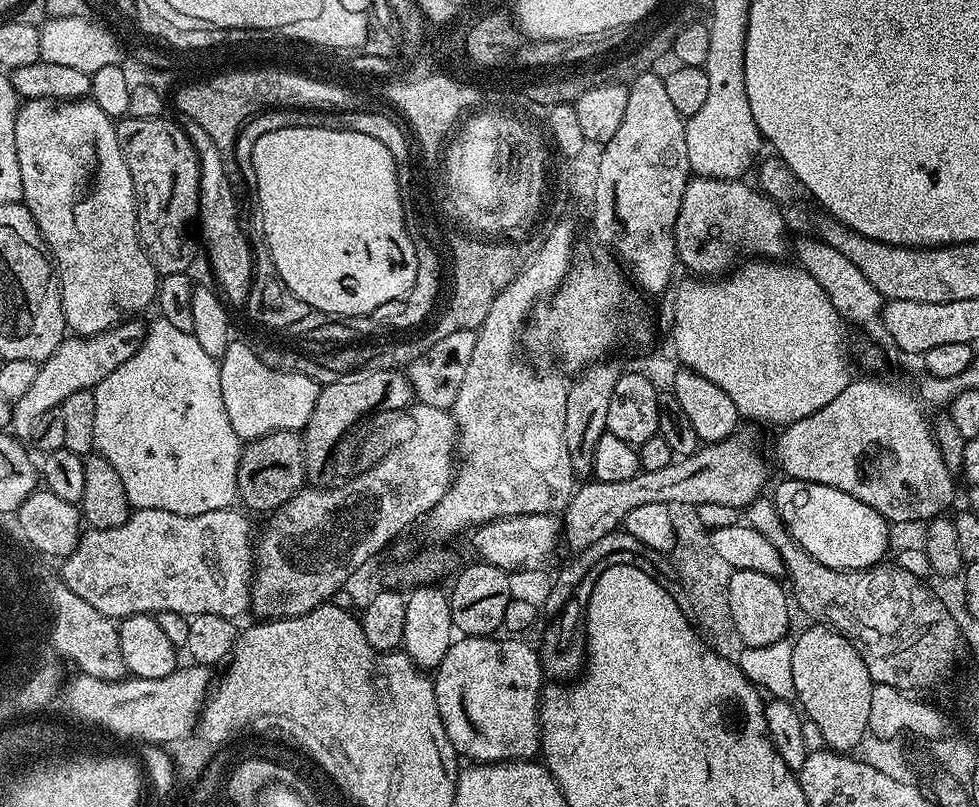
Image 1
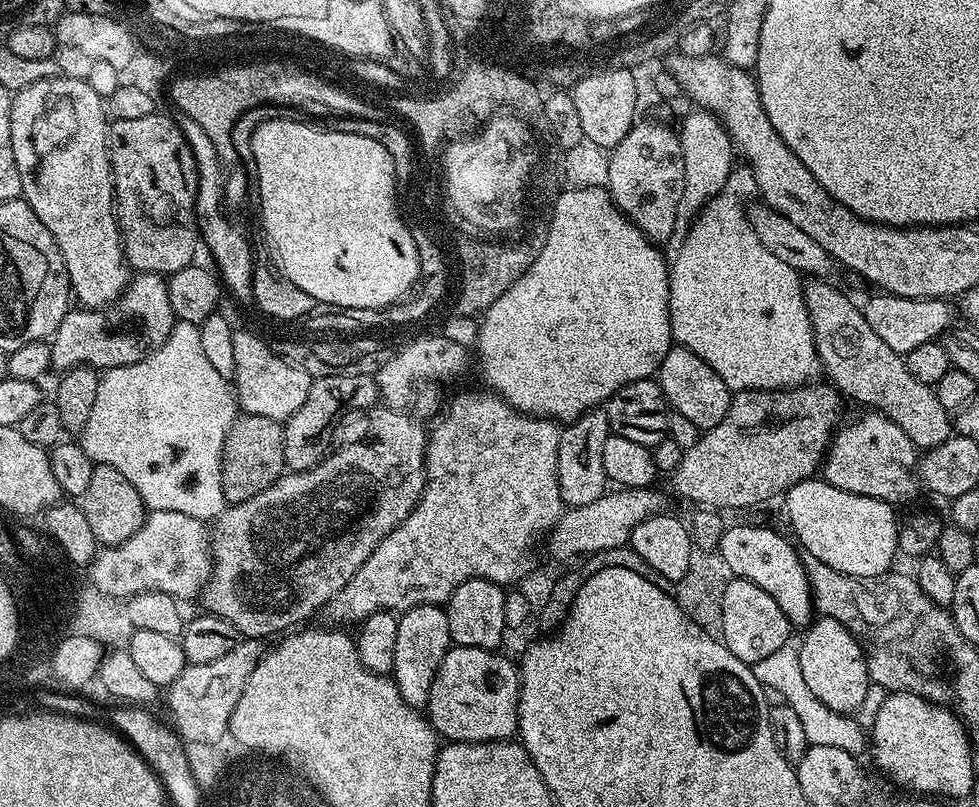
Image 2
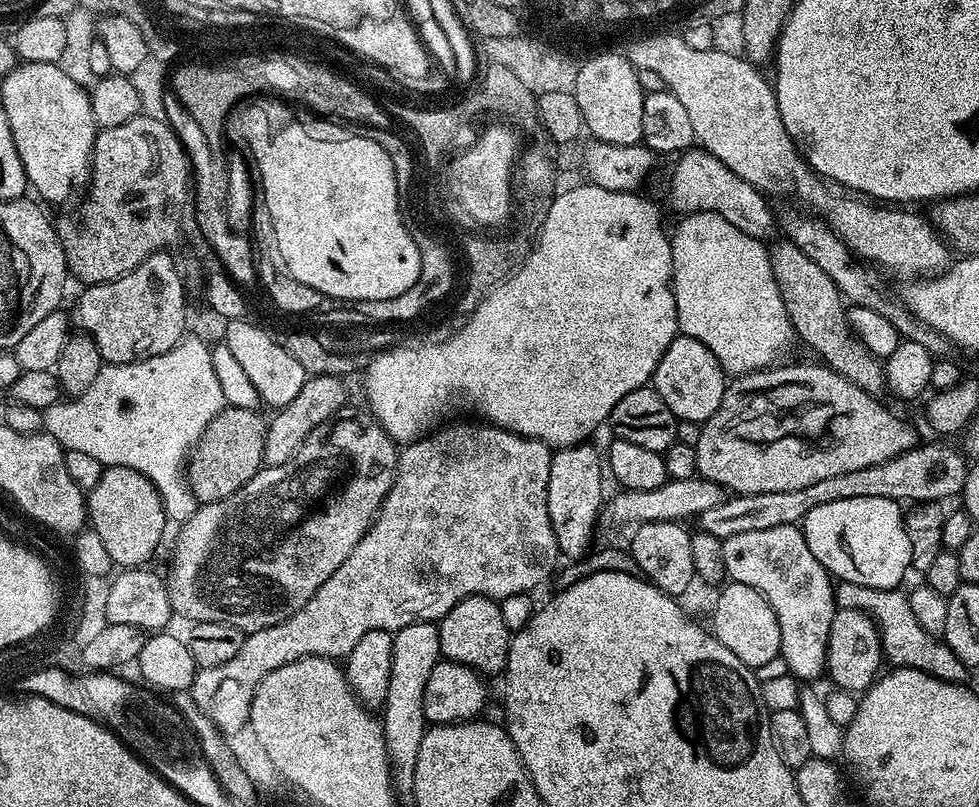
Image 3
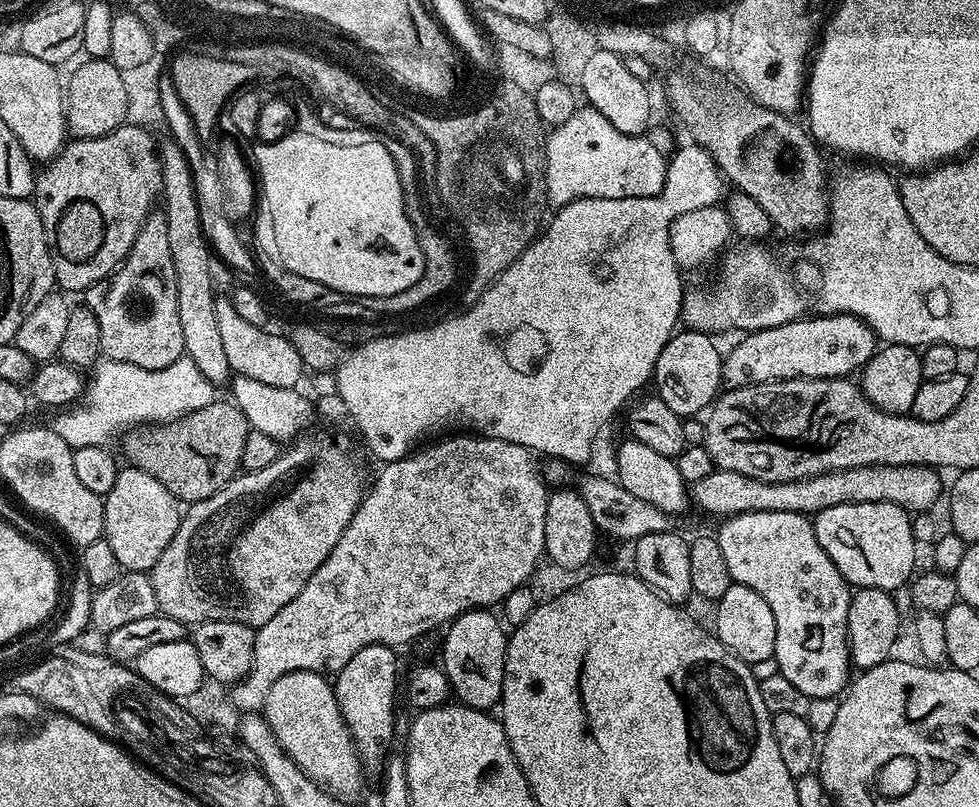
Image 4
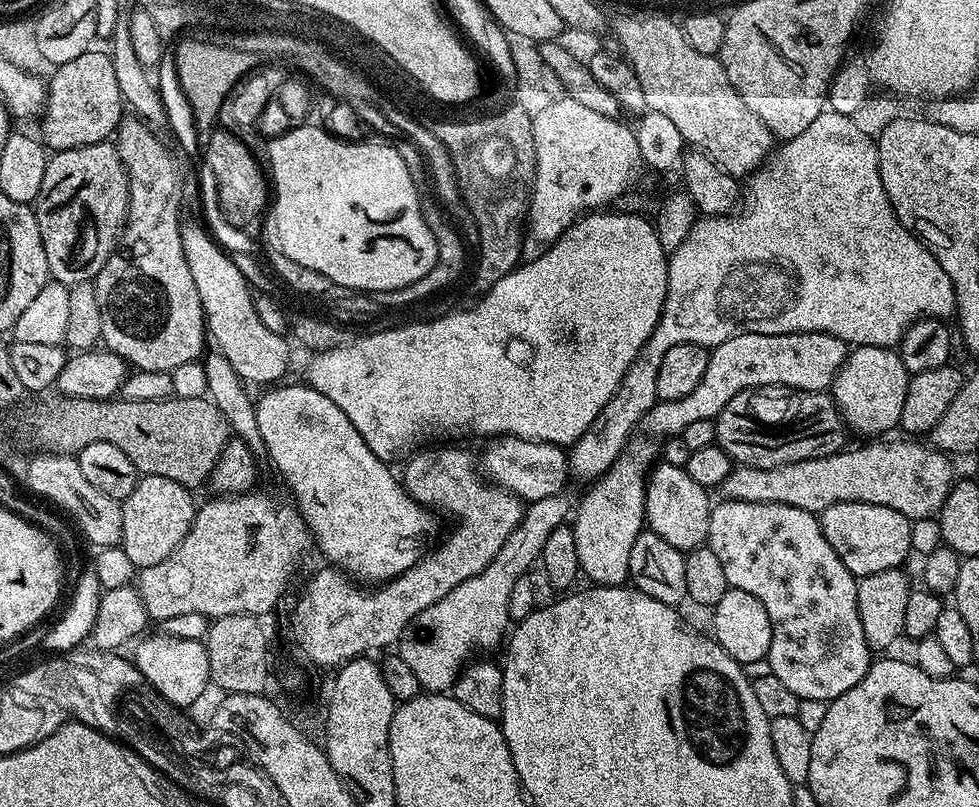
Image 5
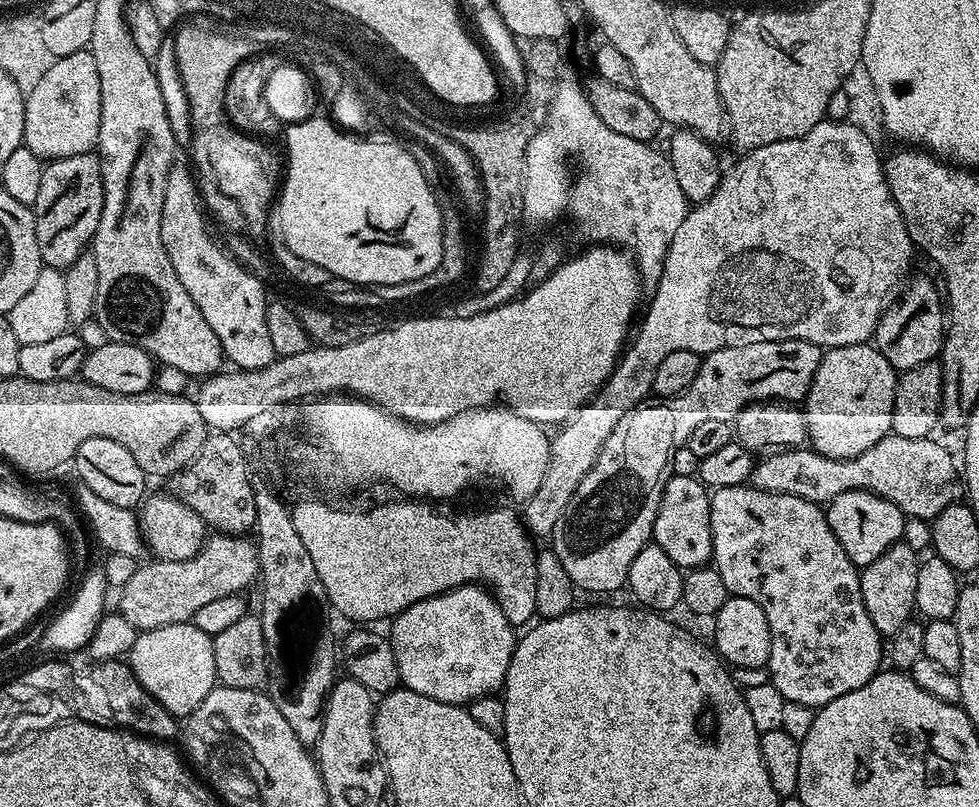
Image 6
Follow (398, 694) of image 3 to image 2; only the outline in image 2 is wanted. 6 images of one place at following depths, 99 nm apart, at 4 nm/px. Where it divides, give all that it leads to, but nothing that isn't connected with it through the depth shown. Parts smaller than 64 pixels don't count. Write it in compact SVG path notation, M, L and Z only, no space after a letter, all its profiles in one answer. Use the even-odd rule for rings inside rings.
M423 604L401 613L398 618L397 643L394 645L394 666L391 675L402 694L403 701L412 708L423 709L428 702L434 674L442 658L452 647L447 611L436 604Z

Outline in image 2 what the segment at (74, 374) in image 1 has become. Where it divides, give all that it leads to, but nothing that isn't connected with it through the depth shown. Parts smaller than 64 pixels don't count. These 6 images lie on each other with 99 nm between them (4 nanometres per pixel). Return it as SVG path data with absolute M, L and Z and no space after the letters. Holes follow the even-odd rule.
M142 272L133 275L124 293L113 304L107 304L104 308L76 306L65 314L58 330L50 338L52 368L67 370L87 366L97 370L107 370L133 364L141 360L143 356L150 355L158 346L162 346L162 342L166 342L170 330L176 323L178 321L172 309L167 279L158 272Z

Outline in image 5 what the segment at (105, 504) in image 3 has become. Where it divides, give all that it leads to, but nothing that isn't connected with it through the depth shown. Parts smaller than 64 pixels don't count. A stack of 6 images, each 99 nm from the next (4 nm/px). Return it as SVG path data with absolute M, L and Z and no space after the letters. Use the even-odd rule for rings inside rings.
M141 475L134 490L122 501L122 538L119 547L126 550L136 569L158 566L186 538L196 517L198 500L186 486L170 482L170 478Z

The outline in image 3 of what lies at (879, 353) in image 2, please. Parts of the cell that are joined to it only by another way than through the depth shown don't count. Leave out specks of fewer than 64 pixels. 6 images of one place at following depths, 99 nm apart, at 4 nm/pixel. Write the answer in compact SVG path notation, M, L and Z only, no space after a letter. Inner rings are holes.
M790 242L771 245L768 257L772 269L776 271L776 281L782 302L786 306L786 314L792 323L793 333L800 336L817 352L819 359L838 374L842 374L850 382L854 382L862 390L873 394L883 393L886 388L884 379L884 364L867 348L852 330L852 323L848 320L848 308L838 286L798 246Z

